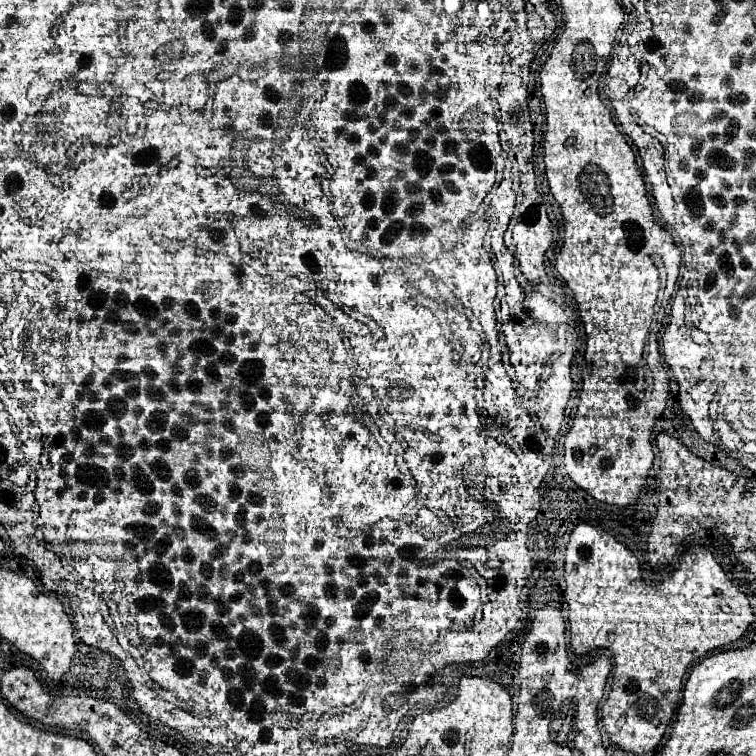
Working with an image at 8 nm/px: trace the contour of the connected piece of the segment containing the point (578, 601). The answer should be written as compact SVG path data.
M588 523L576 525L570 535L566 547L564 579L570 647L578 657L596 649L604 649L614 659L612 689L606 703L602 705L602 723L610 741L626 753L640 755L654 751L660 745L660 739L678 709L678 693L682 691L682 679L690 663L704 657L708 651L734 643L752 623L754 615L748 597L740 589L736 589L736 585L724 575L722 567L714 561L712 553L704 547L697 554L689 550L682 559L682 565L664 580L646 582L642 579L638 559L628 553L628 549L612 535Z

